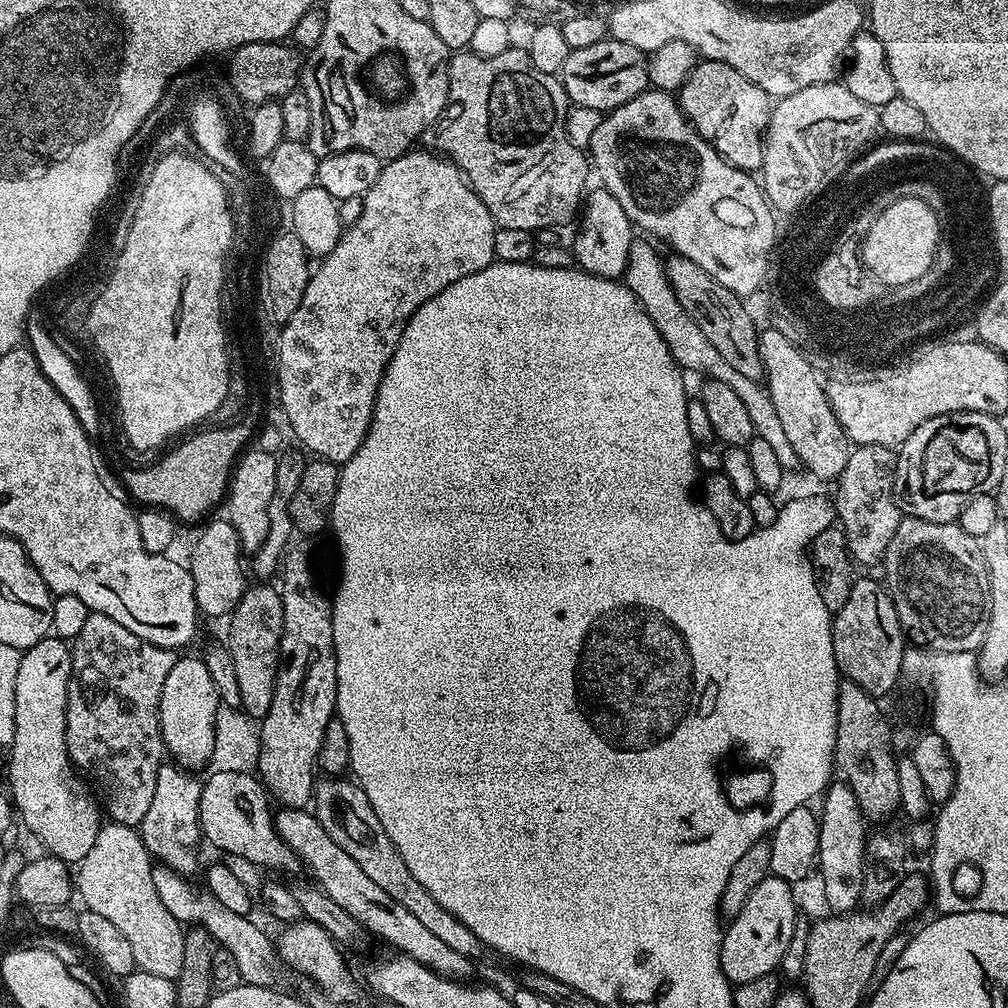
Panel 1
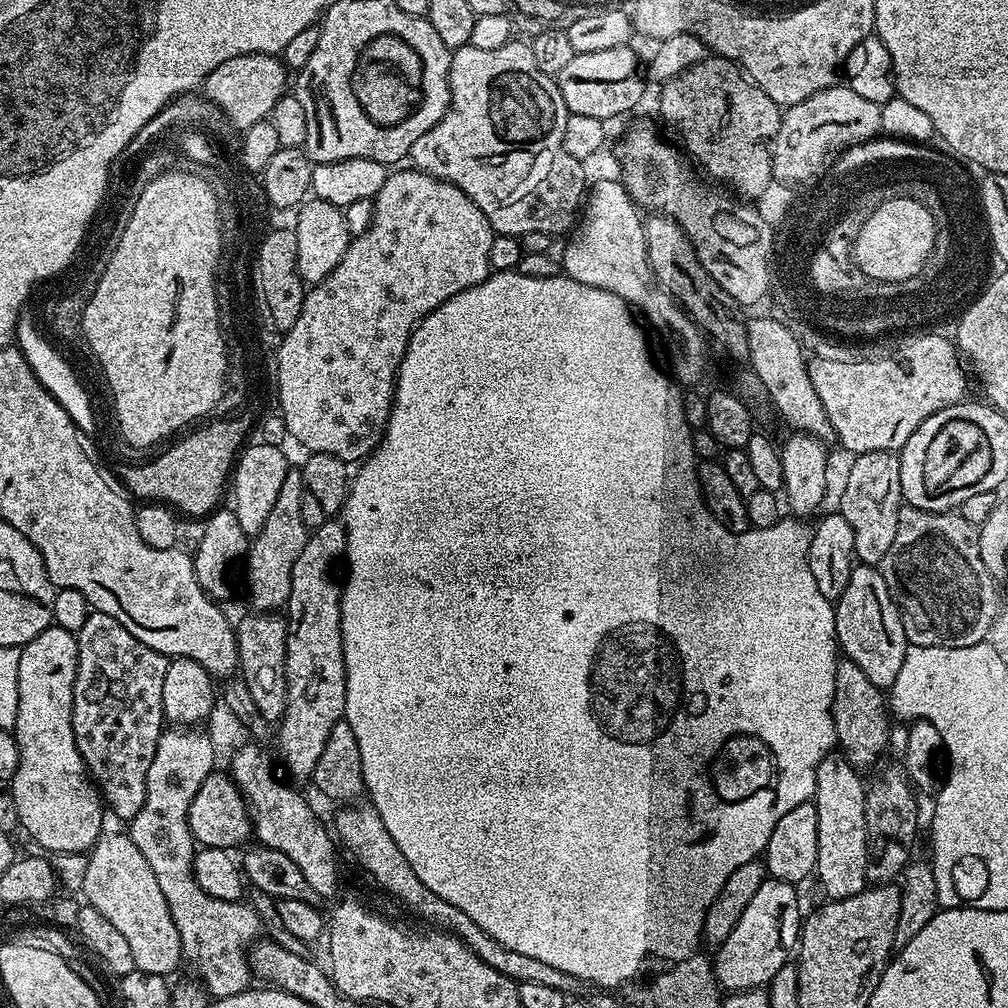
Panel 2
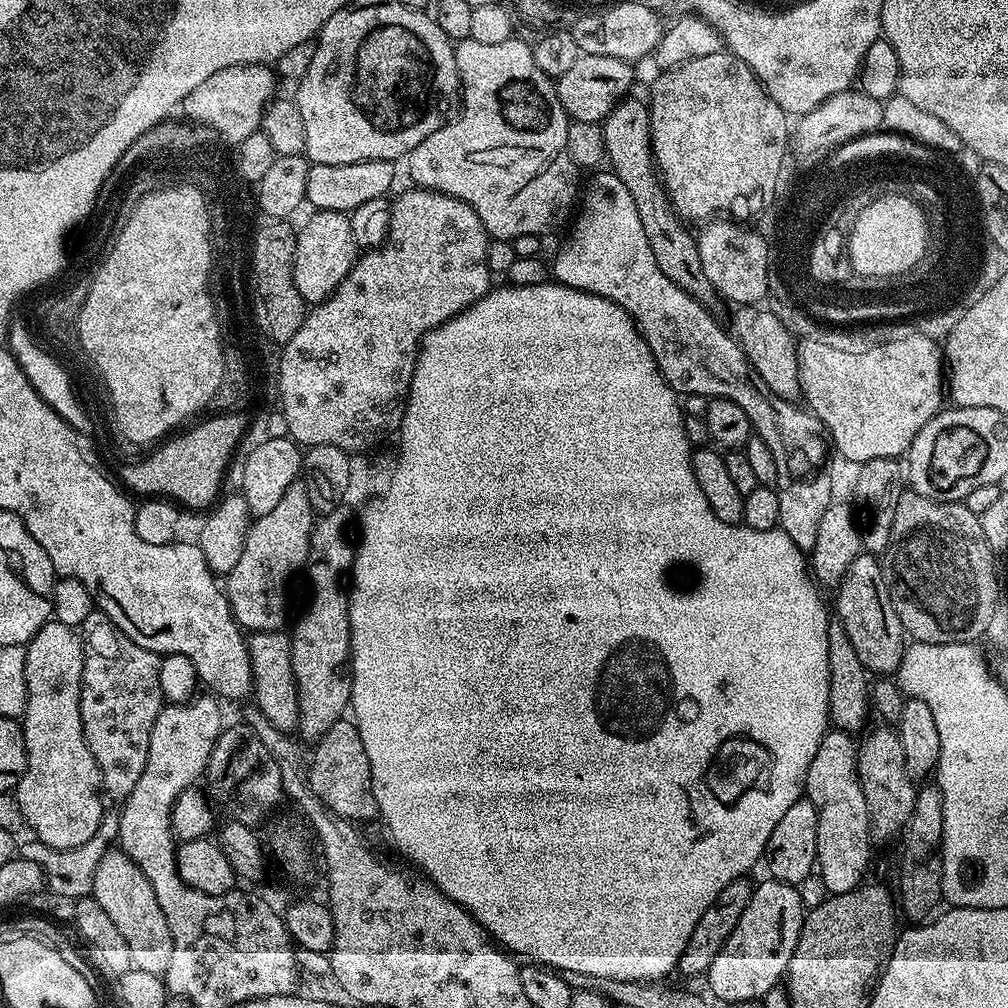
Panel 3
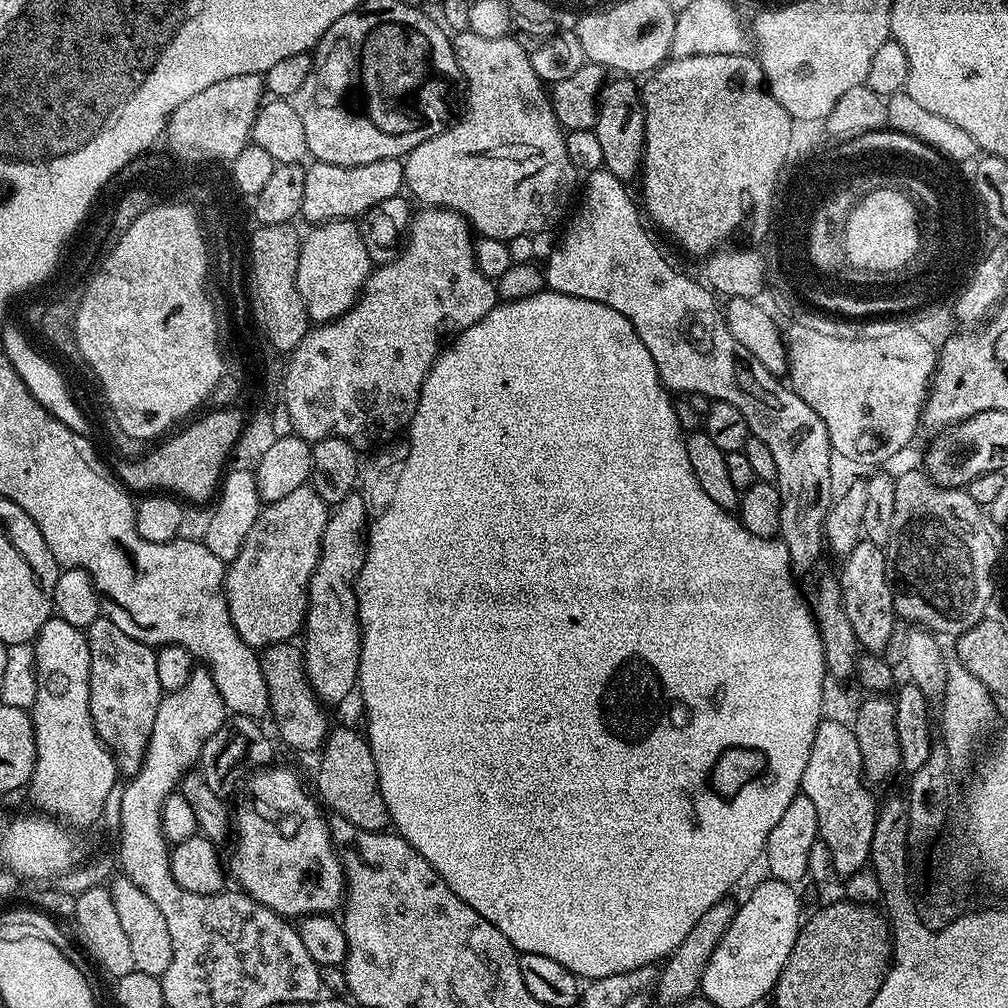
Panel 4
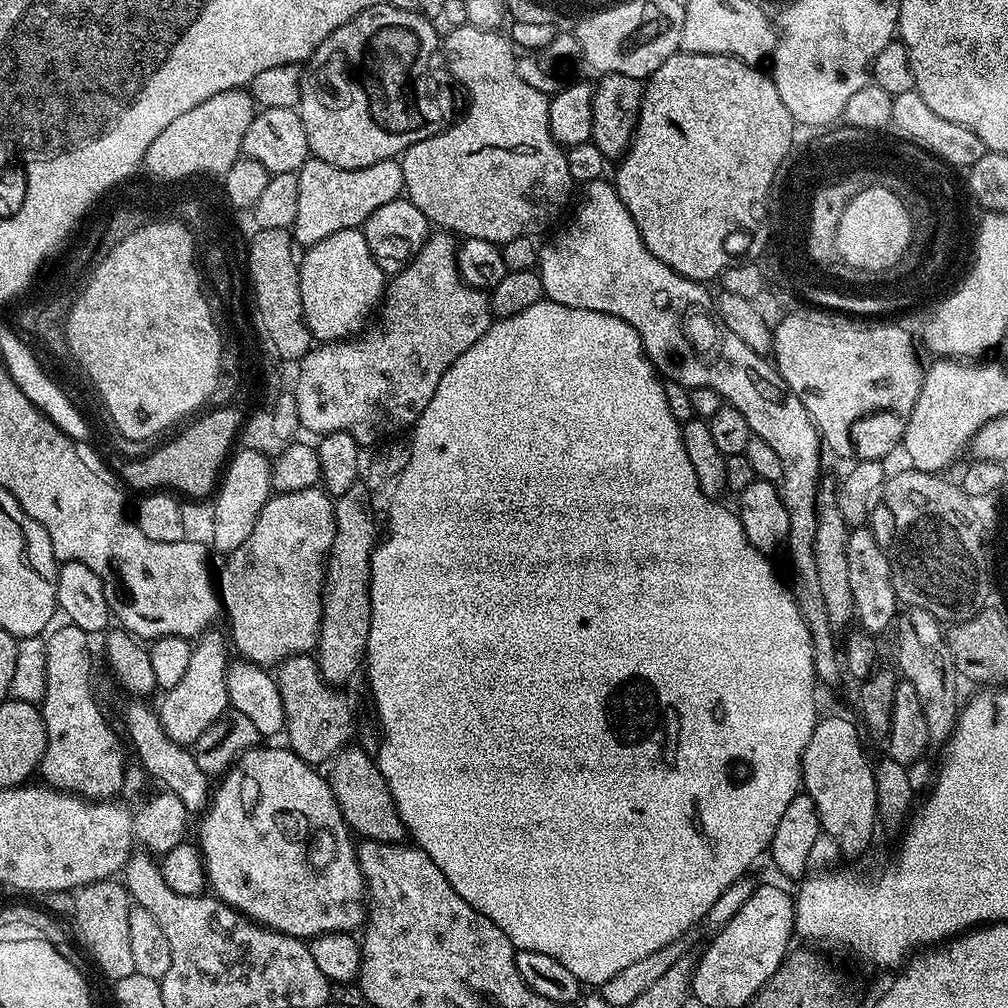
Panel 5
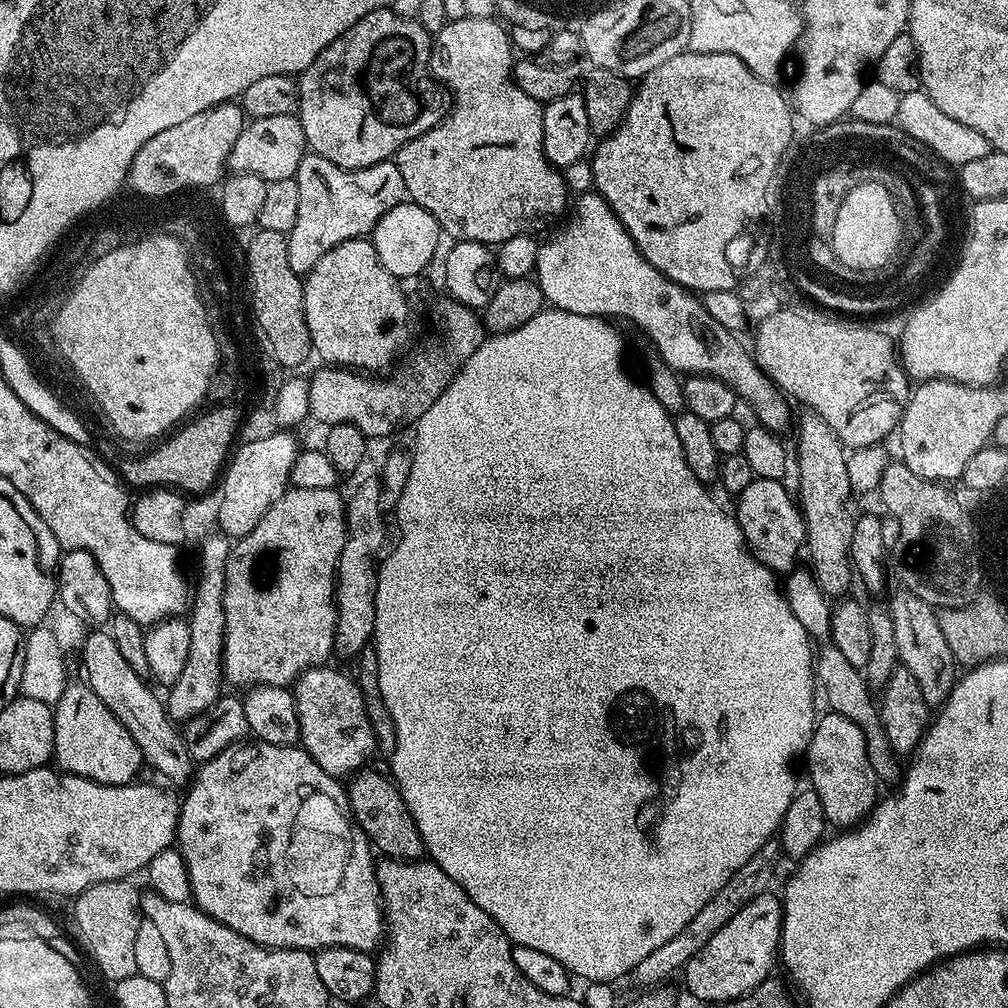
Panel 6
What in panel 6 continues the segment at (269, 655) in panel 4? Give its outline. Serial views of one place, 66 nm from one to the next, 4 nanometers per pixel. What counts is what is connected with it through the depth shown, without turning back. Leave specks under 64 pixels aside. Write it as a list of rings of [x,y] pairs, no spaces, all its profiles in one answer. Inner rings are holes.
[[[332,667],[308,668],[291,689],[298,714],[298,744],[326,774],[348,778],[361,771],[365,767],[364,760],[371,758],[376,748],[376,732],[368,717],[363,690],[346,673]]]

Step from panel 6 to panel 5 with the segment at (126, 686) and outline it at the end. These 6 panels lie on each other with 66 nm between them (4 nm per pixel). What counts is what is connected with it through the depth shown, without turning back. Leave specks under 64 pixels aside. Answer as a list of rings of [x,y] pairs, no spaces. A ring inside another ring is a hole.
[[[132,698],[129,699],[127,702],[129,704],[126,705],[124,708],[124,728],[126,731],[128,731],[128,740],[129,740],[129,741],[127,740],[127,743],[130,745],[130,748],[131,748],[130,743],[132,743],[132,748],[134,751],[136,751],[136,756],[138,759],[140,759],[141,766],[144,767],[145,770],[148,771],[149,774],[152,775],[154,779],[161,780],[161,782],[164,783],[161,785],[163,785],[163,787],[167,789],[167,791],[172,792],[174,795],[176,795],[178,799],[182,801],[182,806],[186,806],[186,810],[188,811],[189,814],[203,813],[210,799],[210,777],[200,769],[200,767],[198,766],[198,762],[196,761],[195,755],[193,755],[193,753],[189,751],[189,749],[185,747],[185,745],[179,744],[178,742],[174,742],[170,737],[168,737],[168,735],[166,734],[166,730],[162,726],[162,722],[160,721],[159,711],[157,711],[157,709],[153,707],[153,705],[151,708],[151,706],[148,705],[148,702],[145,702],[143,699],[140,698]]]

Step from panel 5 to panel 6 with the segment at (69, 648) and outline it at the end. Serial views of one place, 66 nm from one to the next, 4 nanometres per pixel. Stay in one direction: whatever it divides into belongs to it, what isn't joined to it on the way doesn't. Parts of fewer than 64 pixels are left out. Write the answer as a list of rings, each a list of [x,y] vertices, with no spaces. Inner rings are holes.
[[[69,683],[62,698],[52,709],[54,718],[54,764],[59,771],[69,772],[82,778],[90,778],[99,784],[118,786],[130,784],[137,779],[140,768],[145,767],[142,750],[138,750],[138,742],[130,738],[130,730],[114,718],[114,714],[94,694],[87,683]]]

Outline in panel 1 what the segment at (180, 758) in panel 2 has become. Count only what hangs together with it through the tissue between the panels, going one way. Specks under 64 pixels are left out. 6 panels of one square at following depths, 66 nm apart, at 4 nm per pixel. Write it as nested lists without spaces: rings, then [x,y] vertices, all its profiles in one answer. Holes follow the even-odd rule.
[[[165,762],[158,770],[158,782],[154,782],[154,798],[146,818],[138,826],[140,841],[146,846],[153,861],[165,864],[181,876],[191,877],[196,868],[196,843],[201,843],[200,835],[200,789],[201,781],[195,780],[191,771],[175,763]]]

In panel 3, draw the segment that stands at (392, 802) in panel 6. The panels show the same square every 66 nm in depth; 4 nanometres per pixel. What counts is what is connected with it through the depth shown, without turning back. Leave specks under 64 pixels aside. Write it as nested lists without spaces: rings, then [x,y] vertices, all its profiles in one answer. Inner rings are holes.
[[[348,718],[334,722],[334,726],[315,741],[313,748],[316,749],[310,752],[308,773],[314,794],[318,794],[324,805],[342,818],[353,822],[375,821],[378,813],[370,778],[370,758],[366,758],[366,746],[362,746],[362,734],[358,734],[355,723]]]

